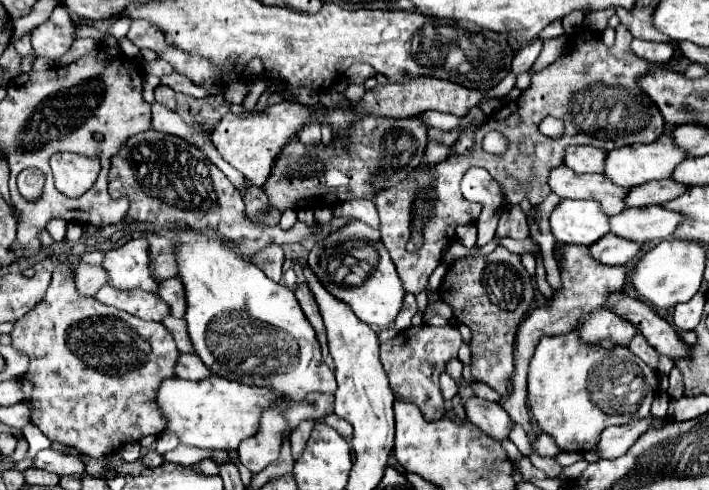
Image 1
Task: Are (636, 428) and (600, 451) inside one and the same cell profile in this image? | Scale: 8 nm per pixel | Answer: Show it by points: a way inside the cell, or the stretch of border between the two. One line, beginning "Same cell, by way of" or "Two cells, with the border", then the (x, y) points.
Same cell, by way of (606, 452)

